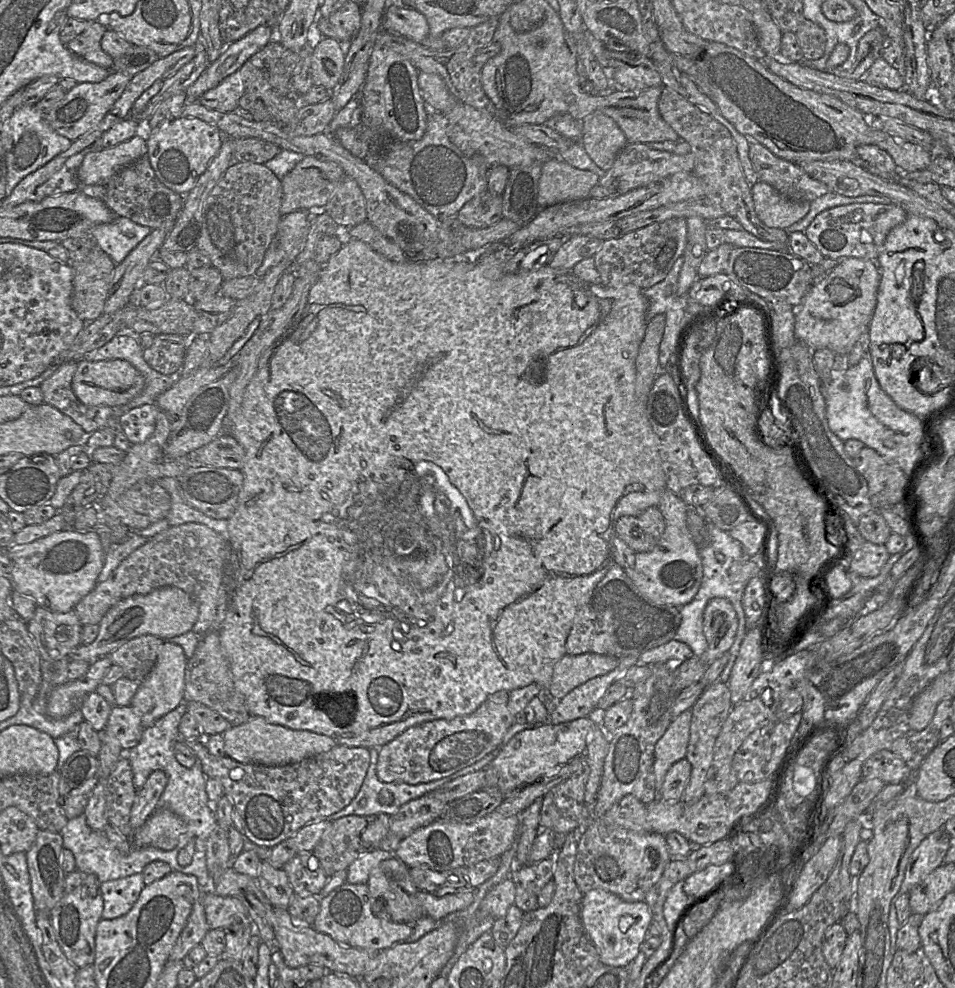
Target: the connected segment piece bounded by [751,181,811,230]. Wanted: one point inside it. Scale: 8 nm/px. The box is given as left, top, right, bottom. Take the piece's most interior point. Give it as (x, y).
(776, 211)

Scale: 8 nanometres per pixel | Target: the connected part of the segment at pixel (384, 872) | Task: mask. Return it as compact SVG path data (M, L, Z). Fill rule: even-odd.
M392 857L380 862L370 871L366 885L373 899L384 901L389 921L413 925L417 920L426 916L416 898L419 890L410 877L409 867L400 859Z

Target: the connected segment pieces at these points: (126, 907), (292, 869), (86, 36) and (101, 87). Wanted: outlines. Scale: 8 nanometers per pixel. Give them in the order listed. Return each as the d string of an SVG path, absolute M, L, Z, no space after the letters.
M142 873L102 882L100 884L103 899L101 919L111 920L128 913L144 887Z
M301 852L287 861L285 871L294 893L318 897L328 876L312 852Z
M98 21L90 22L89 26L66 46L76 56L111 71L114 59L101 48L101 39L107 29Z
M111 72L98 83L78 83L50 110L43 111L45 119L58 134L75 141L82 135L94 129L109 113L114 103L120 98L132 77L120 72Z

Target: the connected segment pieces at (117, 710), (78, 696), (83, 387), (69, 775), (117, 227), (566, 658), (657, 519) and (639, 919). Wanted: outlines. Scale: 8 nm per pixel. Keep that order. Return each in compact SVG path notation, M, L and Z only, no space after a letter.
M131 706L112 707L105 732L119 741L122 750L136 747L143 731L141 719Z
M104 656L89 664L90 667L84 676L67 681L52 690L46 705L46 713L49 717L60 720L80 710L87 697L96 692L97 687L102 683L112 661L108 656Z
M125 360L76 362L77 368L72 379L72 390L77 399L87 406L109 406L119 408L136 397L144 388L141 373Z
M80 749L71 755L60 773L60 805L68 820L85 812L89 798L99 780L99 759Z
M115 216L111 222L94 227L90 234L95 245L108 254L115 264L119 264L151 230L128 218Z
M597 653L564 655L554 666L549 693L557 700L563 699L574 688L592 678L615 669L619 659Z
M651 506L637 516L622 516L614 525L617 537L635 553L652 550L666 528L665 519L658 506Z
M602 889L586 892L581 901L581 922L584 930L596 946L601 963L608 966L627 967L638 956L652 921L645 901L626 902Z

